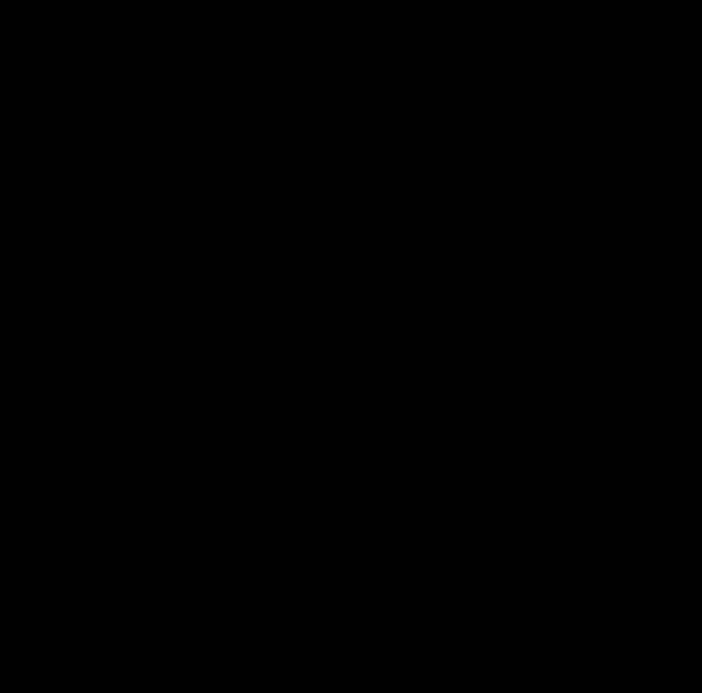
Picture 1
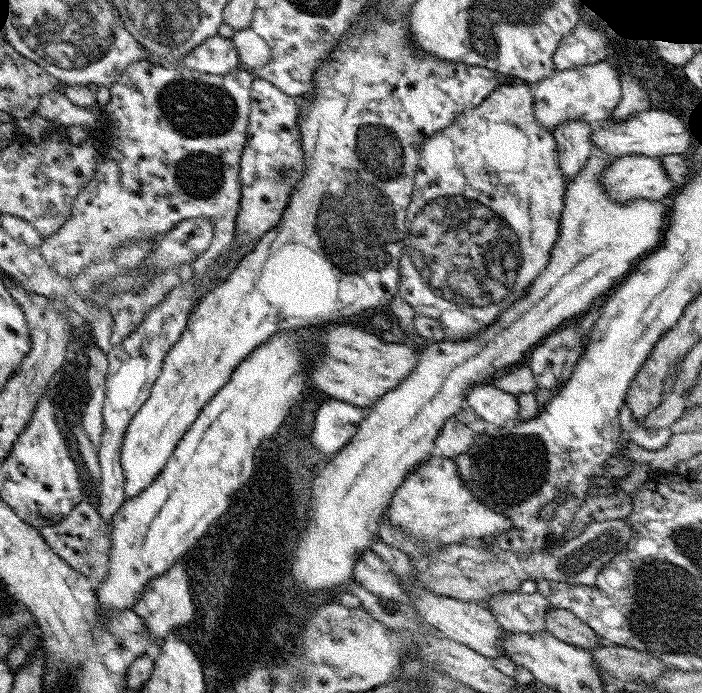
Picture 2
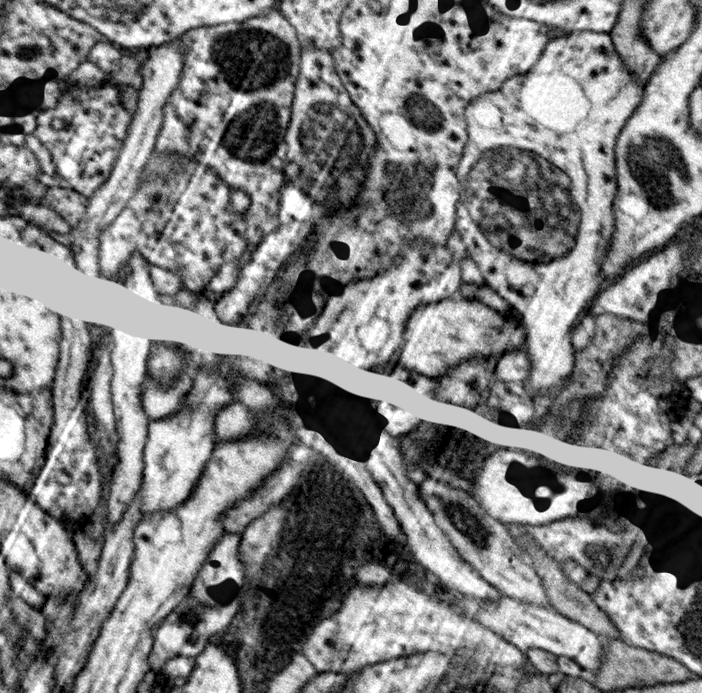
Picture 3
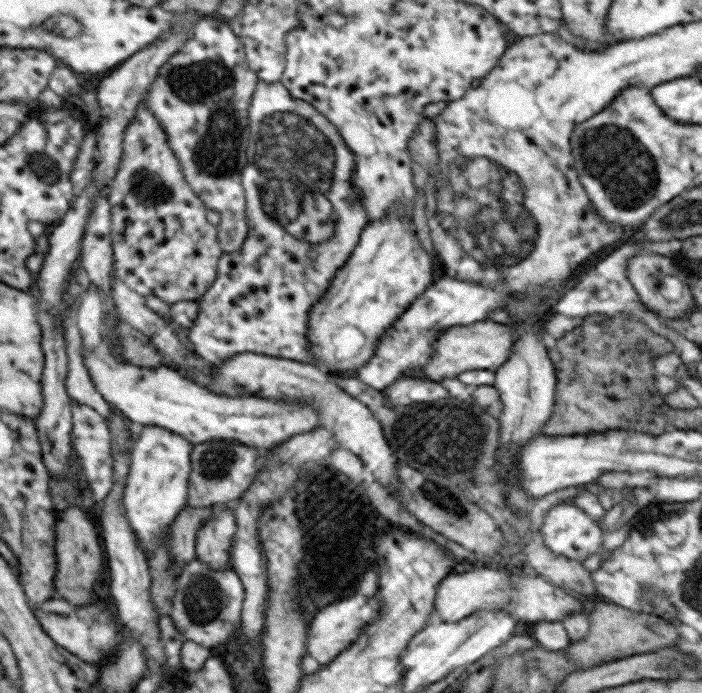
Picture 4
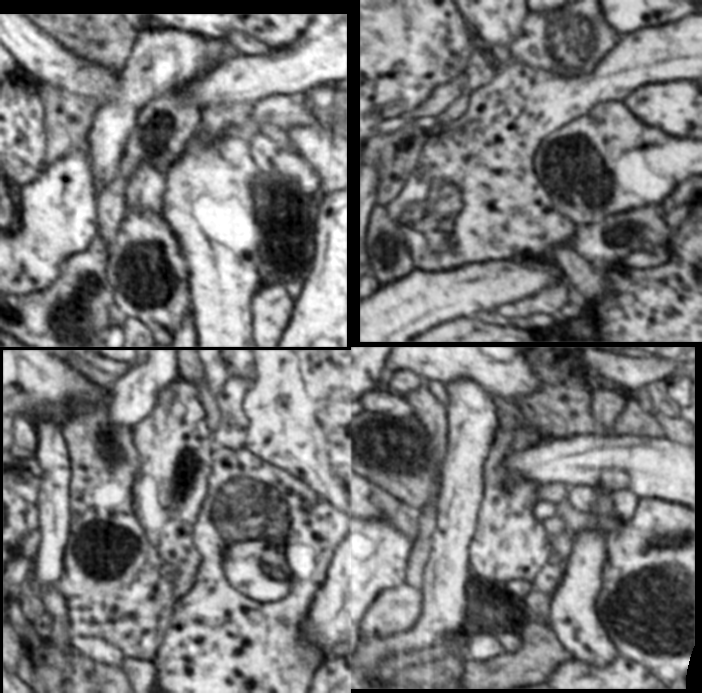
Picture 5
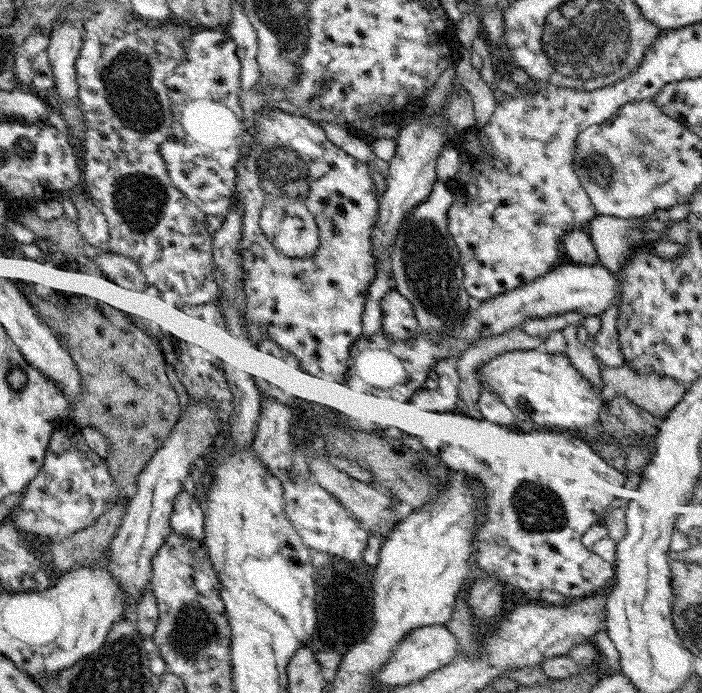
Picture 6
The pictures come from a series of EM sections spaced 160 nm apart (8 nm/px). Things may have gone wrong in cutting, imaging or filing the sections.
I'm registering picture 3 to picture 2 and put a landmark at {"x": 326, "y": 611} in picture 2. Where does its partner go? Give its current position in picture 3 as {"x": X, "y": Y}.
{"x": 367, "y": 580}

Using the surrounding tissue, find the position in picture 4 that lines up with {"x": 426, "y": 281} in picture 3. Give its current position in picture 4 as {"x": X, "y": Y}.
{"x": 395, "y": 294}

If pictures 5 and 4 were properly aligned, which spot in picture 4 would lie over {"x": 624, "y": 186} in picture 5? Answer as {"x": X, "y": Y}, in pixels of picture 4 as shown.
{"x": 665, "y": 175}

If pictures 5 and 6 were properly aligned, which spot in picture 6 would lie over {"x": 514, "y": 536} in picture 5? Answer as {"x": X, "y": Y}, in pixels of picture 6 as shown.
{"x": 558, "y": 556}

